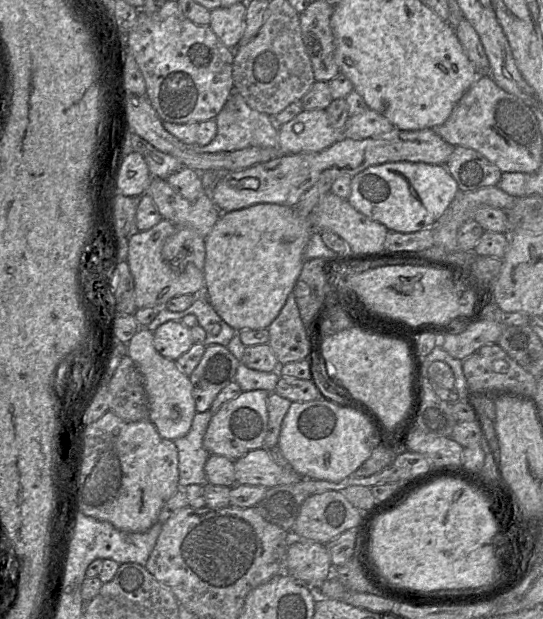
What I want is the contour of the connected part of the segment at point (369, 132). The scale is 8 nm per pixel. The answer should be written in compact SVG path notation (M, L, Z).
M368 108L360 114L348 117L343 136L361 140L383 136L394 129L395 126L385 116Z

